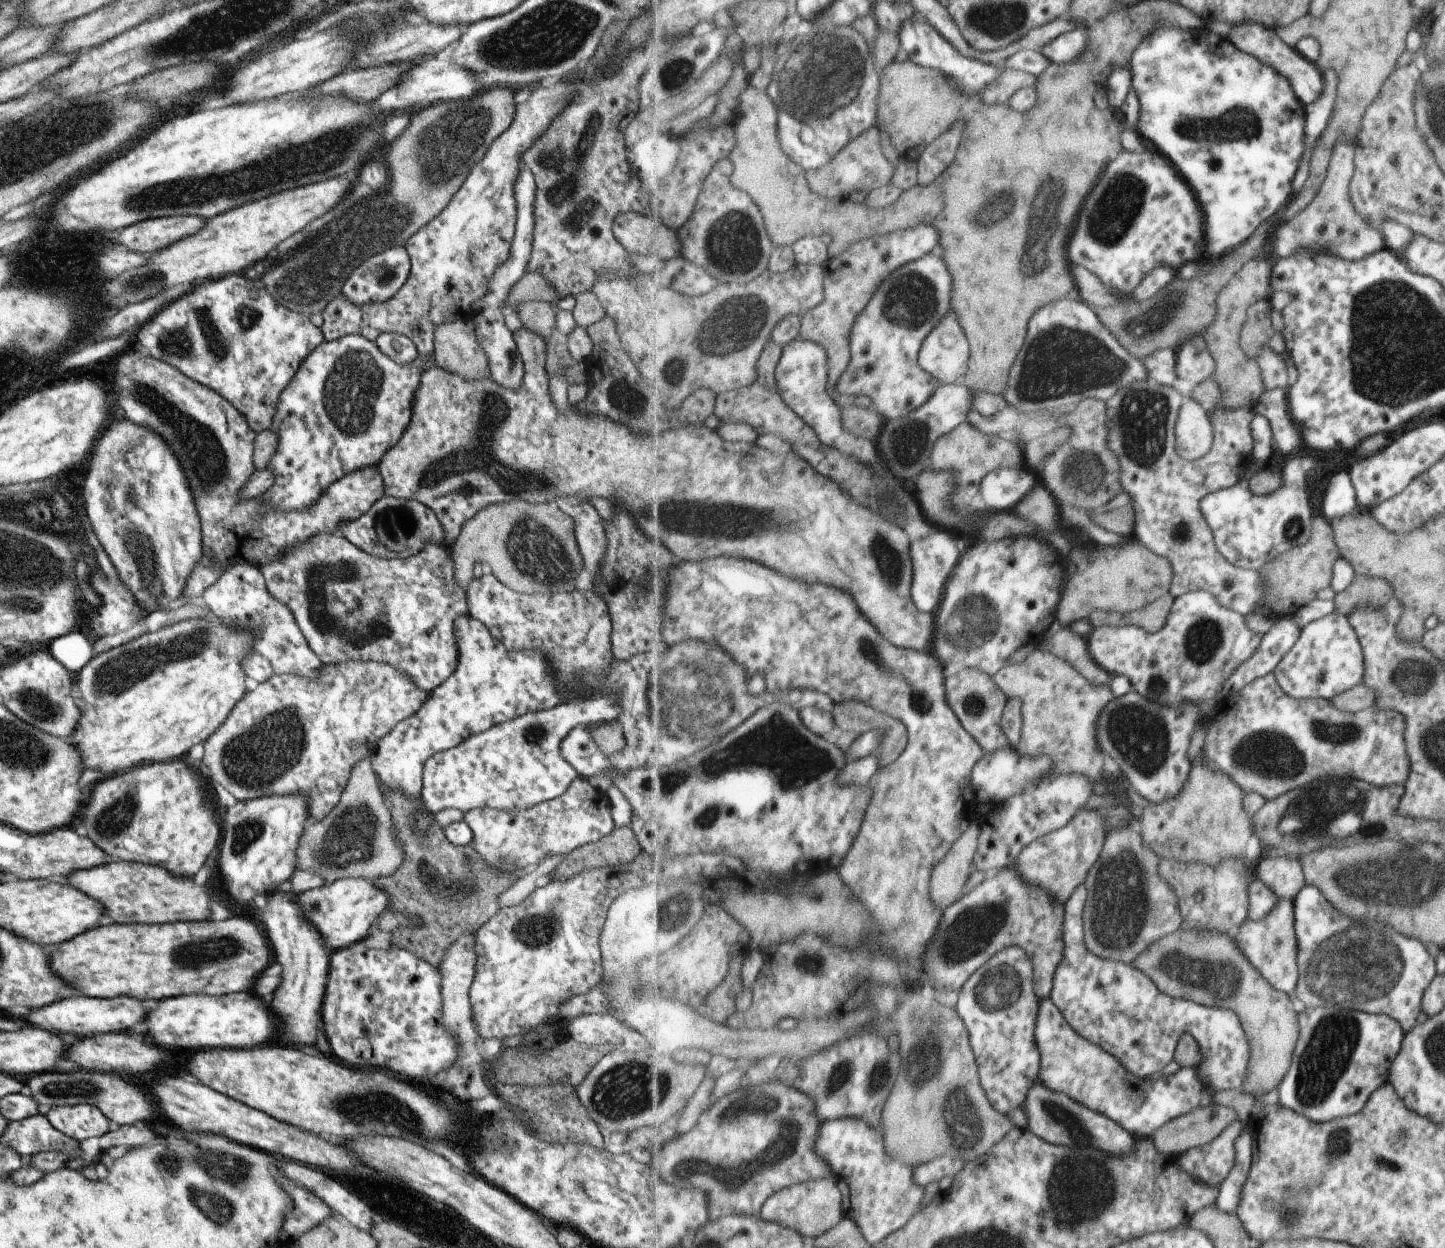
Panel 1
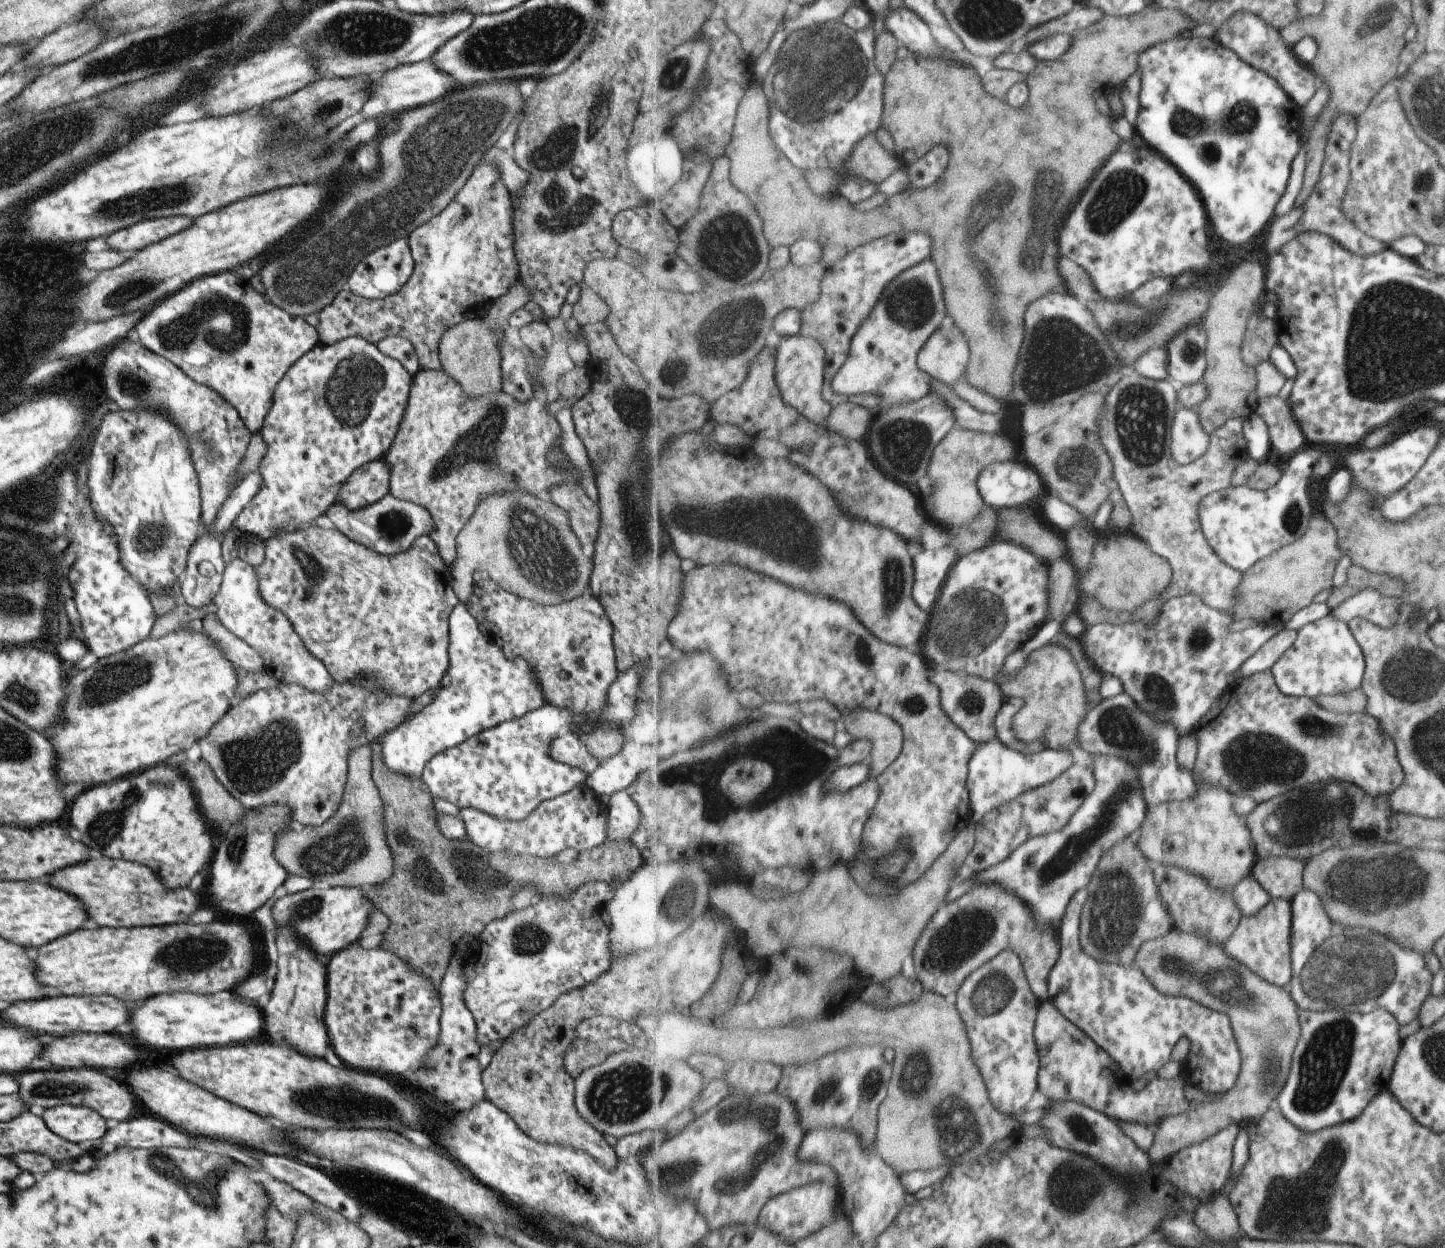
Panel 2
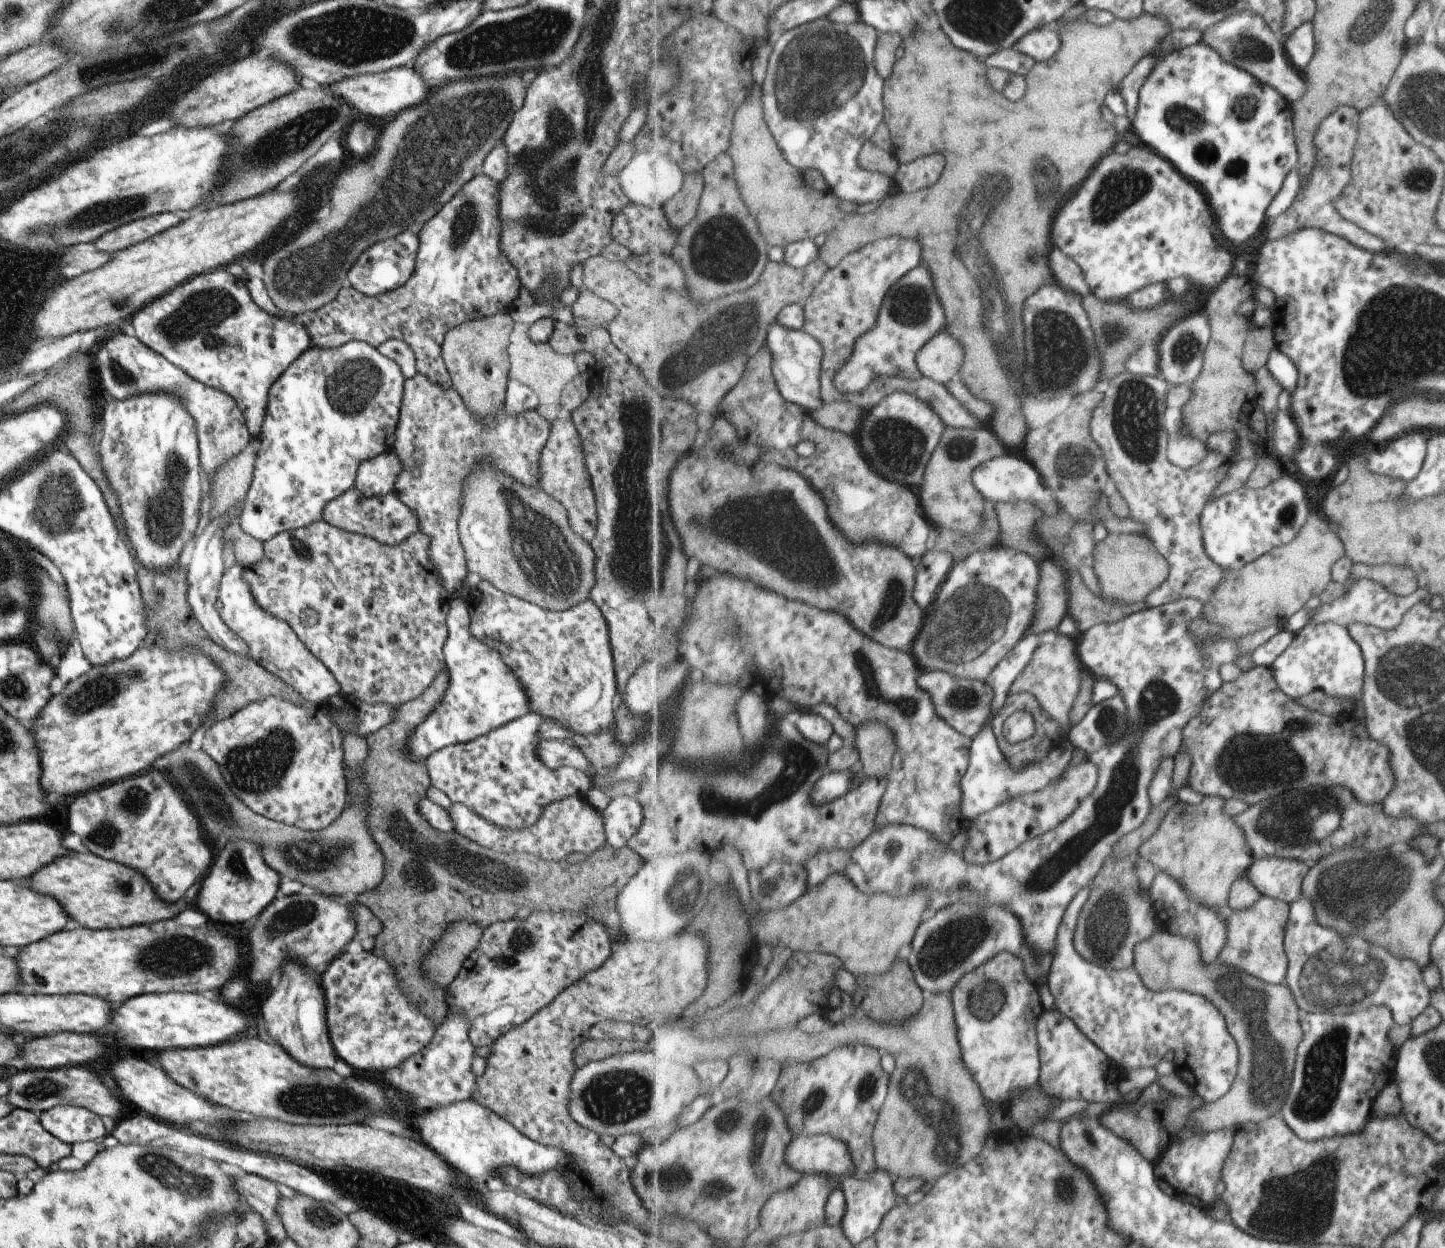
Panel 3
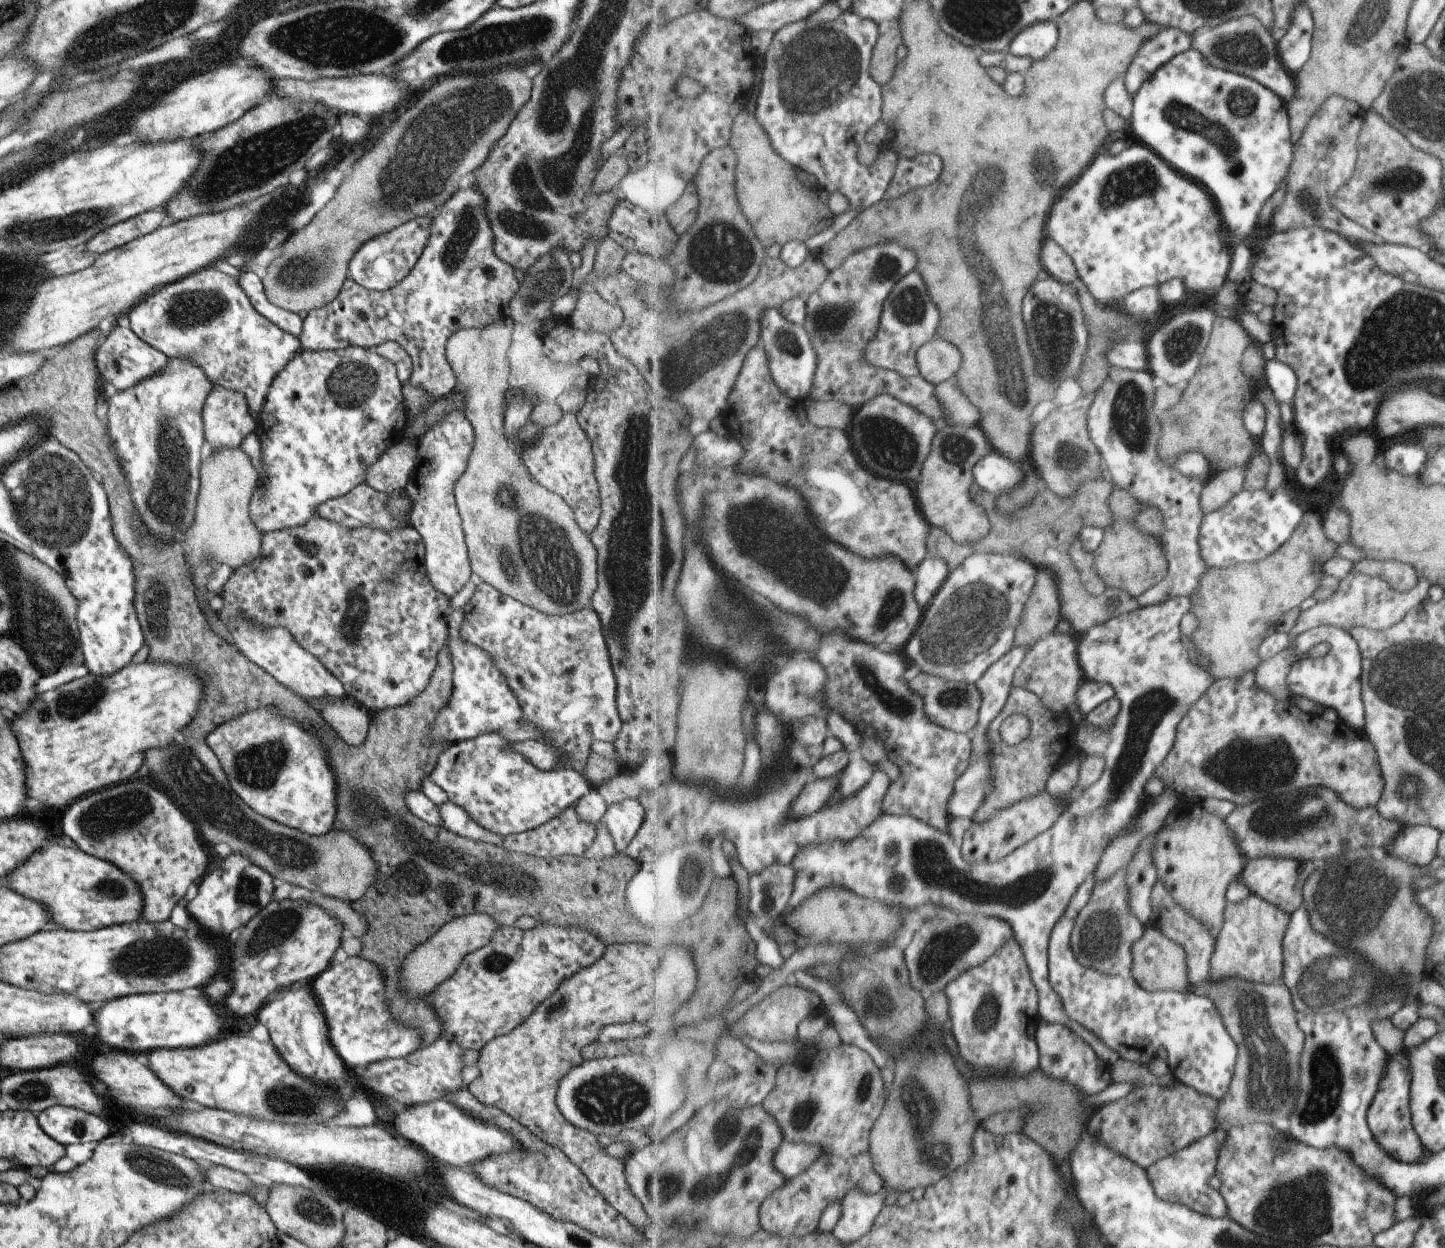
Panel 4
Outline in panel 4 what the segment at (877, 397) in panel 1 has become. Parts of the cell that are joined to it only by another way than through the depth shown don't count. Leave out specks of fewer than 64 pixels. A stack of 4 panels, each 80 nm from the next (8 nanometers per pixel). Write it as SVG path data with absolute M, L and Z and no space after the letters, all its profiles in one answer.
M911 272L896 284L890 294L882 312L878 335L870 342L866 359L877 368L895 371L904 377L919 375L918 352L924 344L938 336L941 318L940 308L930 300L921 274Z

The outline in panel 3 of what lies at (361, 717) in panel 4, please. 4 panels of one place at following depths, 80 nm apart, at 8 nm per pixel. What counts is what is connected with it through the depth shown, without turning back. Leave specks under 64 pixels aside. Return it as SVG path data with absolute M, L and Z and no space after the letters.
M335 711L332 719L340 727L343 734L341 746L342 762L345 764L345 770L347 770L347 802L339 816L331 824L318 831L306 831L251 812L247 805L244 805L229 790L220 775L217 763L203 749L192 750L188 743L181 743L177 749L163 755L161 760L167 760L167 764L161 772L165 774L168 781L182 796L190 813L198 820L199 826L203 826L205 832L215 841L219 838L225 838L227 841L233 839L251 841L258 847L263 862L269 865L282 880L297 880L302 885L314 886L323 895L353 895L357 897L374 889L375 885L379 884L379 880L383 879L384 858L366 827L366 804L368 799L360 774L362 760L366 757L366 739L354 733L353 723L356 720L349 713Z

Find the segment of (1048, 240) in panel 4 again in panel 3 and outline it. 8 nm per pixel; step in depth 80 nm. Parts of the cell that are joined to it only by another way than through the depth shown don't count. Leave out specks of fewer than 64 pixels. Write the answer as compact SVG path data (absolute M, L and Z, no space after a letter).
M1053 246L1050 252L1050 265L1057 283L1064 289L1075 291L1085 298L1092 294L1092 290L1087 284L1082 268L1071 258L1065 254L1061 248Z

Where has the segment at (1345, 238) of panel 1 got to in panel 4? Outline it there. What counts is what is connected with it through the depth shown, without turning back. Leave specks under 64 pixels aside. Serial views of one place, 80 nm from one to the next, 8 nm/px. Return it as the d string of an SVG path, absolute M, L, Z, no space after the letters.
M1339 94L1329 95L1315 111L1311 120L1307 123L1301 138L1294 143L1294 159L1291 163L1289 172L1286 174L1284 183L1286 184L1286 195L1282 205L1274 211L1269 220L1271 227L1276 231L1283 232L1297 227L1321 227L1322 229L1337 233L1340 237L1346 238L1352 244L1361 243L1383 243L1381 238L1377 238L1374 233L1369 232L1362 225L1358 225L1347 218L1338 209L1334 208L1332 203L1333 196L1354 174L1353 164L1355 160L1355 146L1357 146L1357 134L1361 134L1359 126L1361 124L1361 114L1359 106L1349 102L1349 98Z

